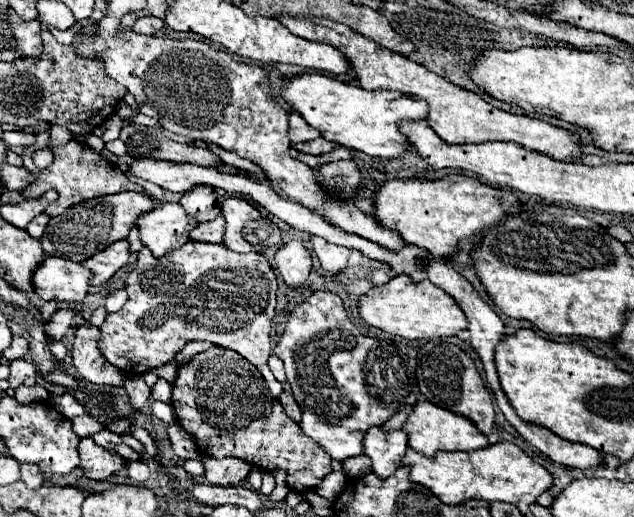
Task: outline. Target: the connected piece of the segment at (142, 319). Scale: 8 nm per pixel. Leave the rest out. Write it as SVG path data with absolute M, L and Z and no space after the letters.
M188 241L180 249L166 257L156 259L148 249L138 251L134 271L126 279L128 301L118 313L108 313L100 331L100 351L104 359L116 365L124 375L142 375L174 359L174 355L188 341L210 341L214 345L234 349L244 359L254 363L268 381L274 397L282 393L282 383L272 375L268 367L270 349L270 323L276 309L278 277L272 265L260 253L236 253L224 243L200 243Z

